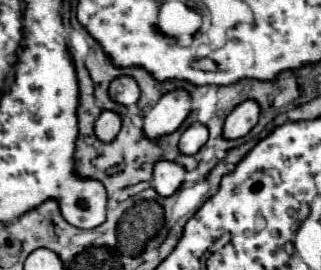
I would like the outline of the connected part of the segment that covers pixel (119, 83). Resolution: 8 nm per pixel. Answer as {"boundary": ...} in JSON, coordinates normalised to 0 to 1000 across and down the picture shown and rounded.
{"boundary":[[[364,285],[340,315],[340,352],[377,389],[421,389],[433,367],[433,315],[414,285]]]}

